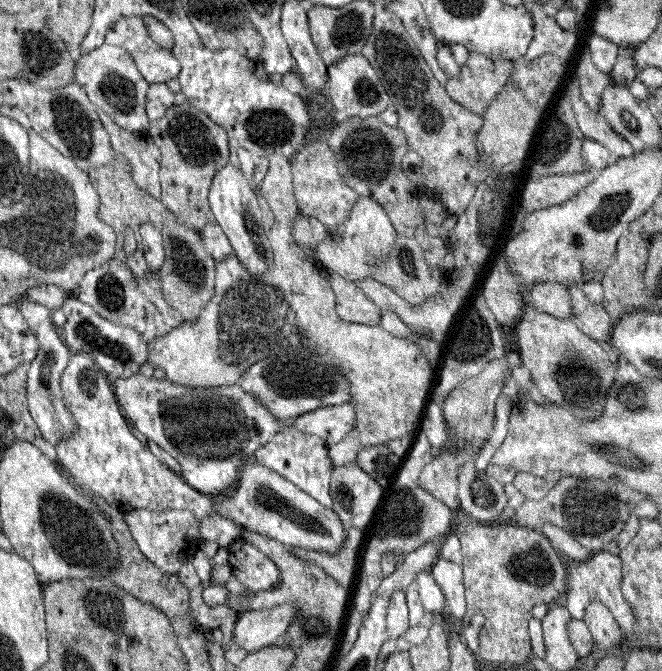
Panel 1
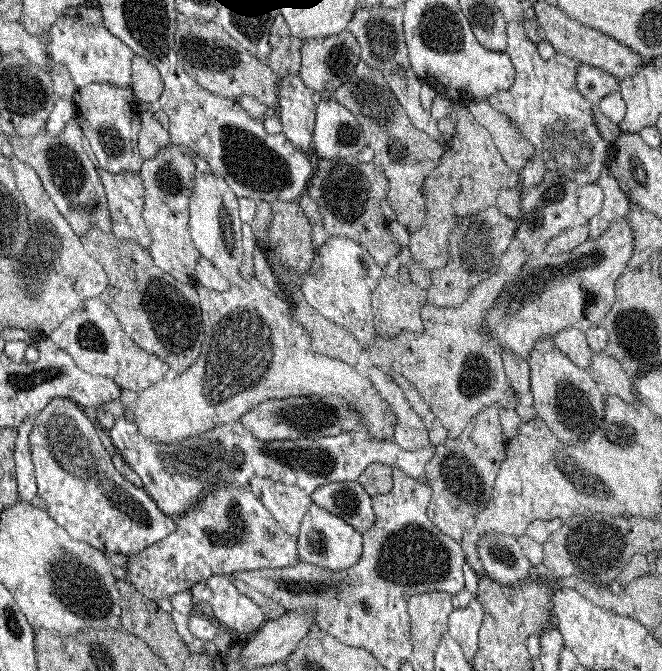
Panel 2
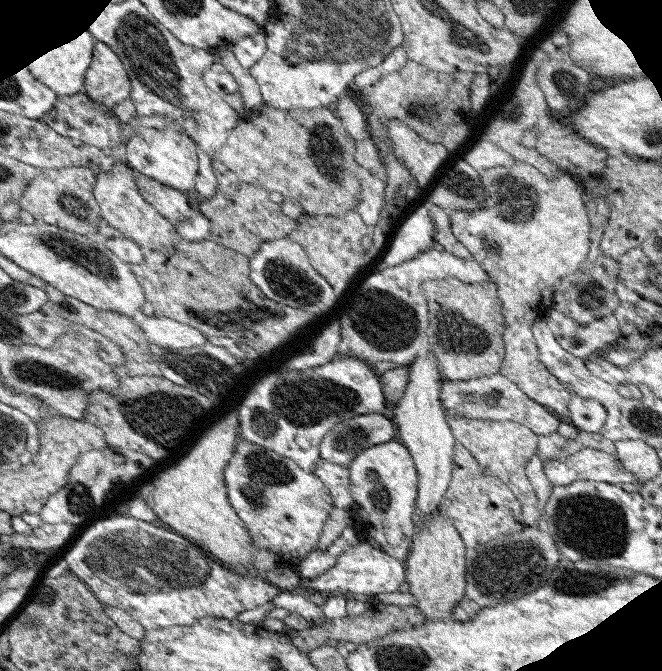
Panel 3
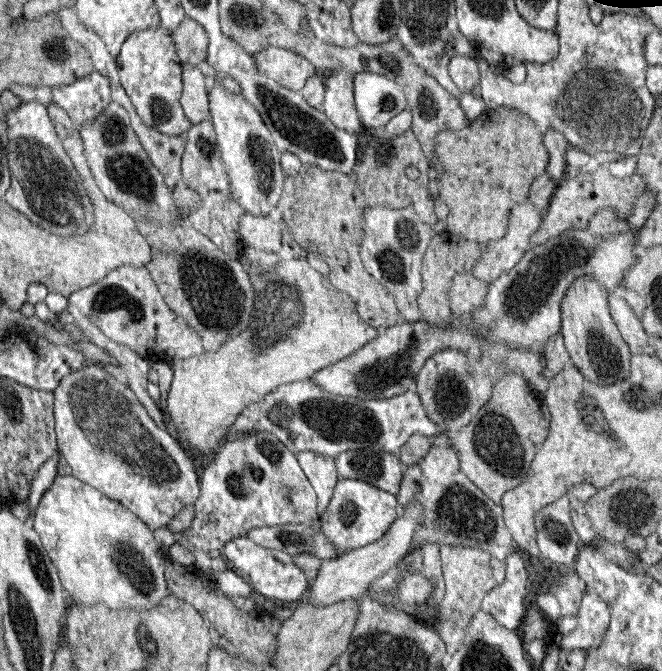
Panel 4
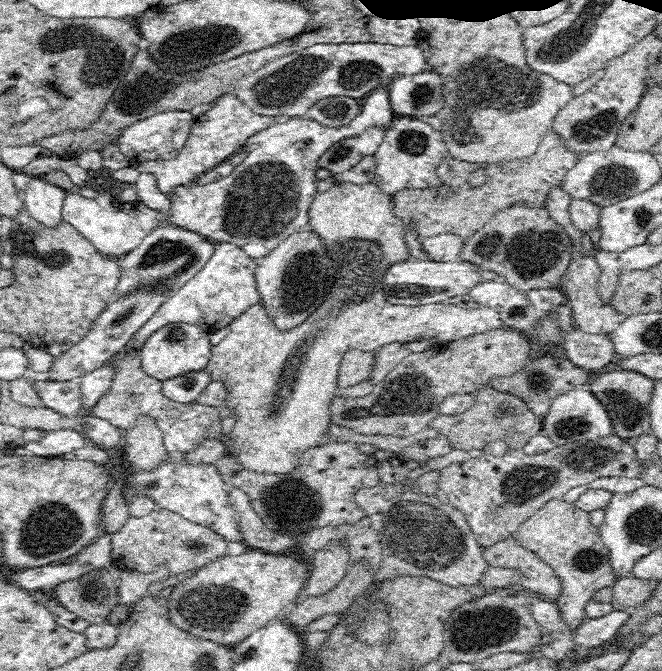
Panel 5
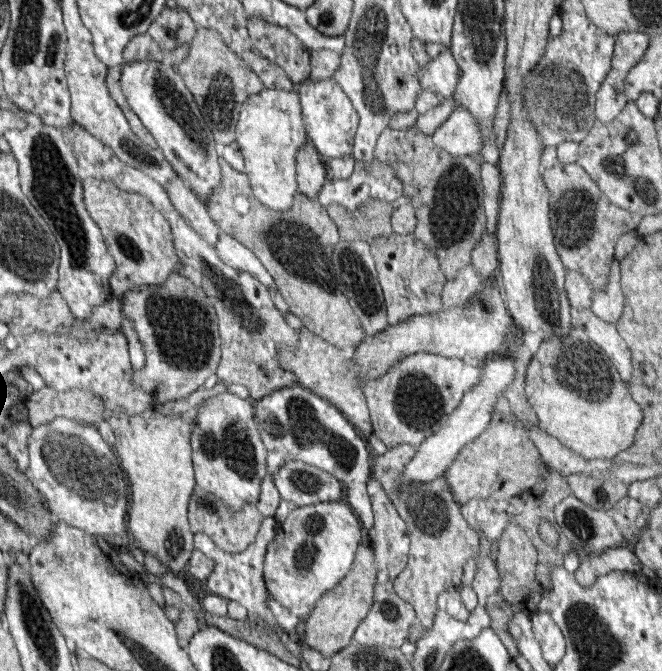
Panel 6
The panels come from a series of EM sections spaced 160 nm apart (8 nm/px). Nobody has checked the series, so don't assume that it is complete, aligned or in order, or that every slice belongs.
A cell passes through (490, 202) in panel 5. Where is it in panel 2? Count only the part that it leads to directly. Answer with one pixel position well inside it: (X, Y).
(164, 318)

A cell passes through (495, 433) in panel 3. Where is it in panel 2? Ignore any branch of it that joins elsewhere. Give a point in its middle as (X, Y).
(429, 612)

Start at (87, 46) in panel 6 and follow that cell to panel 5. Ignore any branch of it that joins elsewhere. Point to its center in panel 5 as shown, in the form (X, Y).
(607, 178)

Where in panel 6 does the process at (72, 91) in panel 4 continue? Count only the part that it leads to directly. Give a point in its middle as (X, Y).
(49, 173)

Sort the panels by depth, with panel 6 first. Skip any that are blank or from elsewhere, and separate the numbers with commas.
6, 3, 4, 2, 1, 5

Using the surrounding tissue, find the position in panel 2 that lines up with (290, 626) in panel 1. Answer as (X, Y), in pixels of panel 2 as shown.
(266, 660)

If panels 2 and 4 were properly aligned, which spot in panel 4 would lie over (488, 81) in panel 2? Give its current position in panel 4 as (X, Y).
(527, 43)

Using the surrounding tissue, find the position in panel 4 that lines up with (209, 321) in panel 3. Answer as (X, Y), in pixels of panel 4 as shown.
(310, 243)

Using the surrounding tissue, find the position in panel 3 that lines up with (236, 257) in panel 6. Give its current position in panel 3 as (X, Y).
(186, 335)

